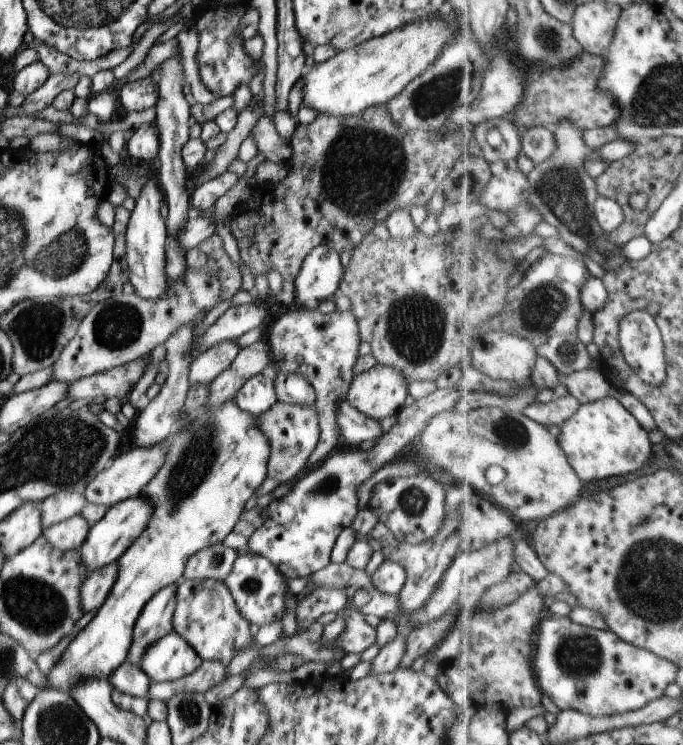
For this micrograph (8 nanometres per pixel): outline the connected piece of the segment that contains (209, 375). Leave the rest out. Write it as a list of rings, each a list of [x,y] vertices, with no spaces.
[[[237,339],[218,342],[191,361],[188,380],[190,386],[210,384],[221,372],[230,368],[240,348]]]

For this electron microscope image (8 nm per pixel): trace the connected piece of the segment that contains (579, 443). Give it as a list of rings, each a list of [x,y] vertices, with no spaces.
[[[608,397],[598,402],[583,404],[578,414],[560,426],[559,441],[569,455],[584,482],[606,480],[614,476],[626,476],[640,472],[640,468],[652,458],[654,445],[650,434],[638,418],[618,398]]]

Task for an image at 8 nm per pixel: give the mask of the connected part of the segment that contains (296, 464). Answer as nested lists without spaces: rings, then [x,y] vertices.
[[[278,401],[270,410],[258,415],[258,426],[272,448],[268,458],[268,478],[276,480],[279,484],[292,483],[306,469],[310,454],[318,446],[320,423],[316,407],[296,406]]]

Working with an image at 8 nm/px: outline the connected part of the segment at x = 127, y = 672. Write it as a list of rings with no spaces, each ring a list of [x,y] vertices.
[[[125,660],[114,674],[109,675],[108,681],[113,688],[120,690],[133,697],[147,698],[152,686],[151,678],[141,669],[141,667]]]

